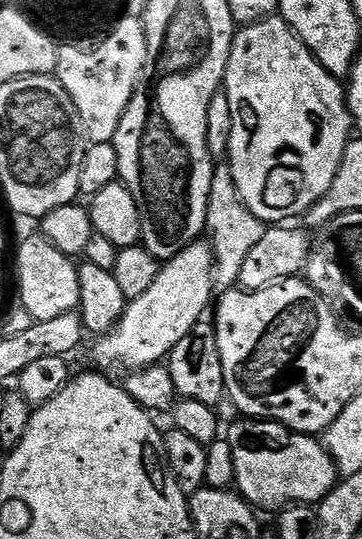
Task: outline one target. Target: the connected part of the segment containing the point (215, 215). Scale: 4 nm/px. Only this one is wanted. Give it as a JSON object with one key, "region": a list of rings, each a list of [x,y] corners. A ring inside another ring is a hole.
{"region":[[[217,163],[212,173],[206,225],[206,236],[212,245],[214,284],[217,289],[231,289],[239,281],[242,262],[246,262],[246,254],[250,254],[250,250],[258,242],[258,238],[262,238],[265,230],[265,221],[250,214],[250,210],[240,201],[232,181],[232,171],[227,163]]]}

